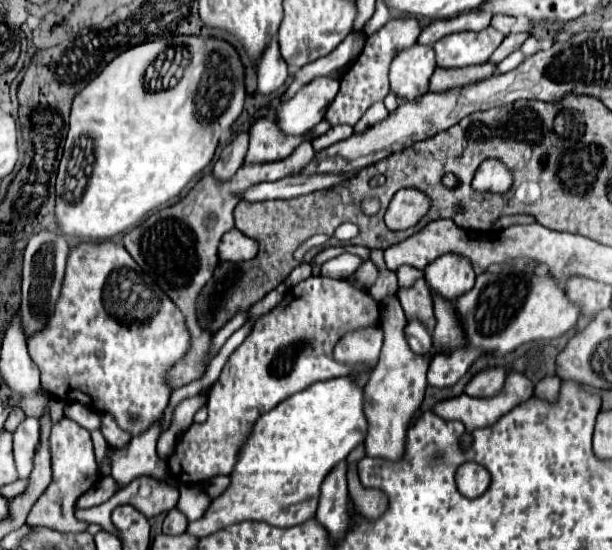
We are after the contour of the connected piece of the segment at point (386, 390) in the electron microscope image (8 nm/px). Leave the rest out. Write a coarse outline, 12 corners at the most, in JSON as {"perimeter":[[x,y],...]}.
{"perimeter":[[383,338],[365,386],[365,456],[399,462],[429,358]]}

